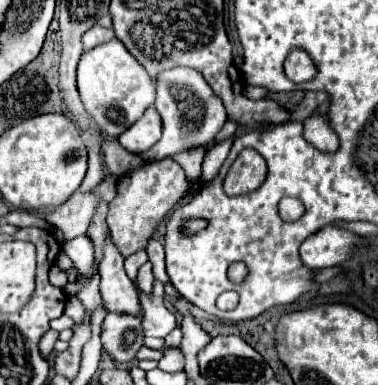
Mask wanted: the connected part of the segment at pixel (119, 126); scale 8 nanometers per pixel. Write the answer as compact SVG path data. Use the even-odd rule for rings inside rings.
M118 38L82 54L78 64L78 92L86 112L112 138L118 138L124 130L128 130L144 114L144 110L154 104L156 98L152 78L126 50L126 46L118 42Z

